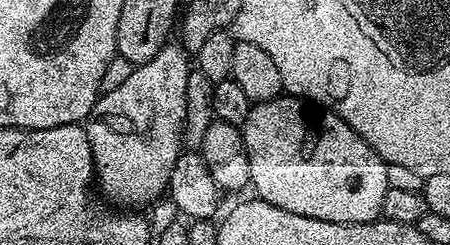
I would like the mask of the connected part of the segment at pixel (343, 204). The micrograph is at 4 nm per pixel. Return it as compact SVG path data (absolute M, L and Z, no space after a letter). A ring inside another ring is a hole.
M279 95L272 98L271 101L260 101L251 104L248 119L240 128L242 130L242 138L244 139L244 147L248 151L250 185L252 189L258 192L255 194L261 200L272 203L272 207L280 207L284 211L292 211L292 215L304 215L308 219L324 219L328 223L344 223L345 225L368 223L369 221L377 221L382 217L384 195L388 189L387 164L359 133L352 131L352 127L348 127L348 123L344 123L344 119L337 117L330 109L323 109L309 100L293 95Z

